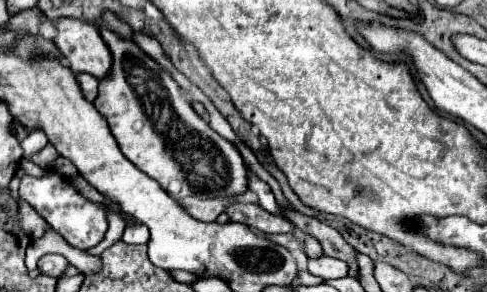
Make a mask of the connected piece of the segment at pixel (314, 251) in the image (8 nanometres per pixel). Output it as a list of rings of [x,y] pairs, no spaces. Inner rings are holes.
[[[295,231],[295,235],[297,237],[301,237],[301,239],[305,239],[305,255],[307,257],[321,257],[323,255],[323,251],[321,251],[321,245],[313,239],[313,237],[309,237],[309,235],[305,235],[303,231]]]

